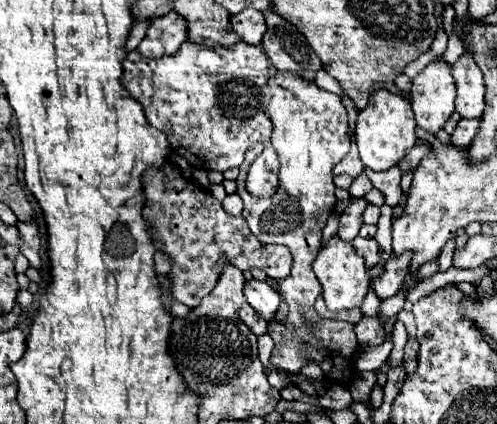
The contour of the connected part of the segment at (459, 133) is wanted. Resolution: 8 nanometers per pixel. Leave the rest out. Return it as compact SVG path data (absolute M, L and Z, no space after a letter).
M460 120L458 126L456 126L456 130L452 132L448 144L456 146L456 148L466 148L472 142L478 124L480 124L480 120Z

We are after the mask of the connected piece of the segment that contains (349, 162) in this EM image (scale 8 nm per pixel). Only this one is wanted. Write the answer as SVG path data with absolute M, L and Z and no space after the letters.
M352 142L352 148L350 148L350 152L348 152L348 156L340 162L340 164L336 164L333 168L333 174L335 176L340 174L348 174L352 176L352 178L358 178L360 176L360 172L363 171L363 164L360 162L360 158L358 158L358 148L356 148L356 142Z

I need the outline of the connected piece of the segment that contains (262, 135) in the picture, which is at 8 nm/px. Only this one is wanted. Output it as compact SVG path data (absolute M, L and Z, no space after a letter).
M184 42L174 56L164 58L144 58L144 56L128 56L122 62L124 88L144 106L144 114L148 122L162 130L168 136L170 148L188 160L192 168L198 170L218 170L226 172L228 168L236 168L244 162L244 152L256 144L270 144L272 122L266 112L268 104L268 88L266 80L270 76L270 62L264 54L262 46L250 46L238 42L234 46L208 48L196 42Z

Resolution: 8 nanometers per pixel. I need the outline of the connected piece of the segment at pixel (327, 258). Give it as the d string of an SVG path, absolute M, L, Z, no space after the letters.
M332 236L330 242L318 252L318 258L314 260L314 274L320 280L324 292L324 300L328 310L352 310L360 308L370 286L370 278L366 276L364 258L360 258L350 242L342 242L338 236Z

